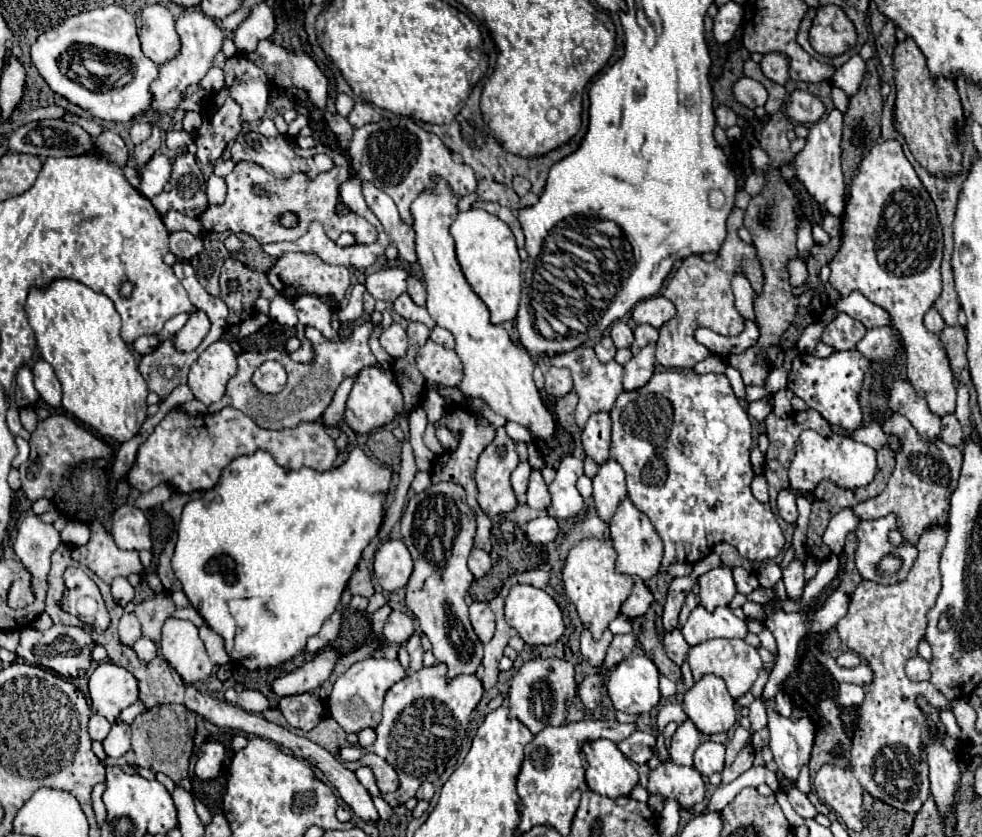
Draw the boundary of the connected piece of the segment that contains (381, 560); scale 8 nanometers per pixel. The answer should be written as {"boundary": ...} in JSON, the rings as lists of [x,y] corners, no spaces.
{"boundary":[[[387,540],[375,554],[375,580],[387,590],[399,590],[413,572],[413,560],[403,540]]]}

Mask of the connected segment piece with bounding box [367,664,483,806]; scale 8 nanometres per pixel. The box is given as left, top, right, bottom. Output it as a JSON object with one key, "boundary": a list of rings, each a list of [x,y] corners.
{"boundary":[[[443,664],[421,668],[395,682],[385,694],[383,720],[375,728],[377,740],[367,750],[385,758],[399,776],[399,788],[385,796],[389,806],[405,804],[423,782],[439,780],[447,762],[461,748],[469,716],[481,700],[483,686],[475,676],[457,676],[453,682],[445,682],[445,672]]]}

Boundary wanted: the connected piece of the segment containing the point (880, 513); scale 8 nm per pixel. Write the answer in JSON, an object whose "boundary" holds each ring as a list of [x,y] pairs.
{"boundary":[[[895,414],[887,422],[887,430],[899,438],[899,450],[897,450],[897,464],[893,470],[893,476],[889,478],[885,490],[877,494],[875,498],[869,498],[851,510],[861,520],[875,520],[883,518],[887,514],[897,512],[901,516],[901,534],[905,542],[911,546],[917,546],[917,540],[921,538],[921,532],[933,528],[933,526],[945,526],[949,516],[949,496],[957,488],[959,472],[961,472],[961,460],[963,452],[957,446],[949,446],[943,440],[925,440],[905,416]]]}

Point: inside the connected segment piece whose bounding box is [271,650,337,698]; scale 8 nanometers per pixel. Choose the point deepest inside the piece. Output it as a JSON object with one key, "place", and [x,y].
{"place":[311,675]}

